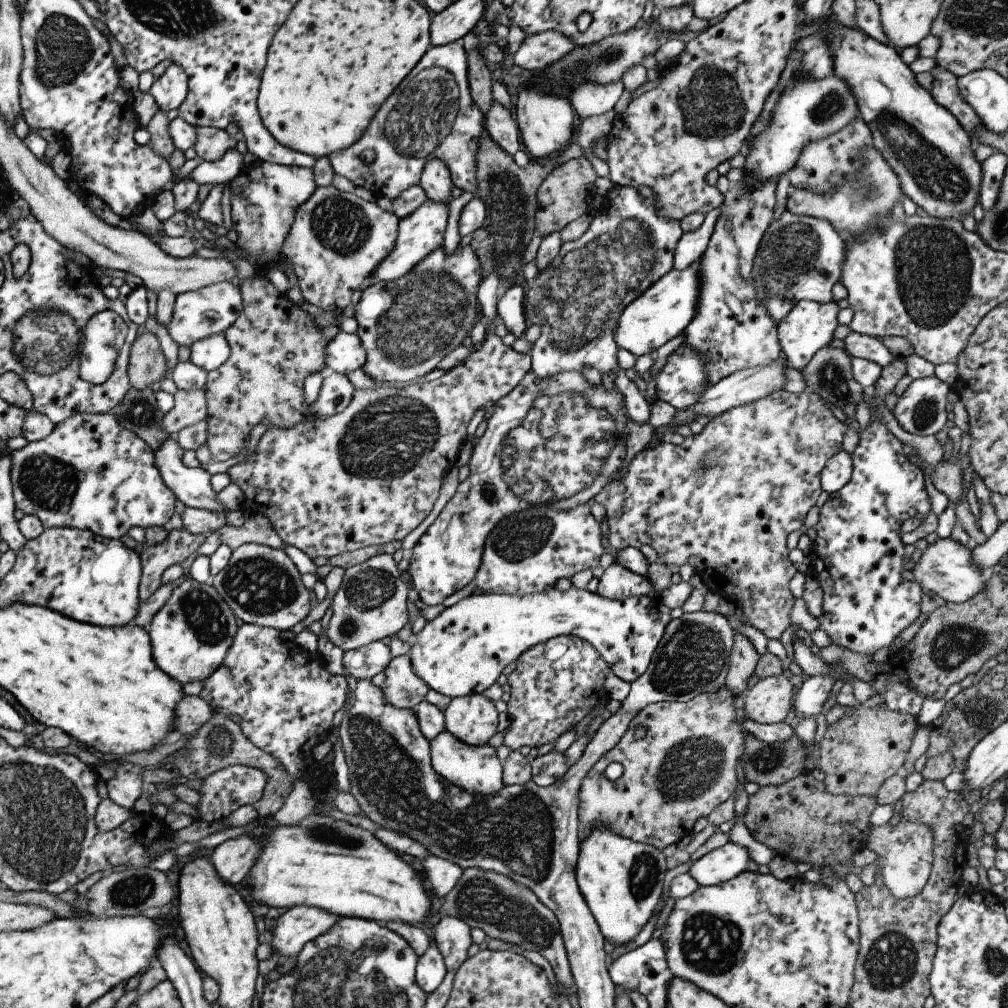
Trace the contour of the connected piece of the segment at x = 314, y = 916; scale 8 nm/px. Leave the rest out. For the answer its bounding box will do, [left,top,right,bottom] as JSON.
[267,905,339,958]

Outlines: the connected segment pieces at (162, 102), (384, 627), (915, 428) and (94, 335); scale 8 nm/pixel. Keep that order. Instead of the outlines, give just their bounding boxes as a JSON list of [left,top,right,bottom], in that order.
[[149,63,189,113],[326,553,409,652],[894,377,952,436],[77,310,129,384]]

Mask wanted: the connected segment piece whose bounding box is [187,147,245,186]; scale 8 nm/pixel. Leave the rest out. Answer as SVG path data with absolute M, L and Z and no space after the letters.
M236 147L228 149L220 159L204 161L189 176L200 185L216 185L229 183L244 166L244 153Z

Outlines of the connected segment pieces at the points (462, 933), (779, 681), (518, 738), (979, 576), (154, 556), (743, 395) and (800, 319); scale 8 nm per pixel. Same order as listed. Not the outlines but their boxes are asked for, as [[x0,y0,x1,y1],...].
[[434,915,472,971],[744,673,796,723],[503,636,610,751],[909,537,990,604],[139,527,205,601],[672,361,788,425],[777,300,840,372]]

